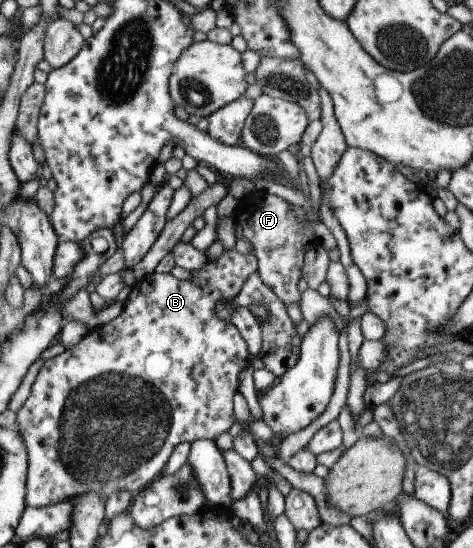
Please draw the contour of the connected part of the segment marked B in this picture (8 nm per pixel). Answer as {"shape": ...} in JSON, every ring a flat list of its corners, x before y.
{"shape":[[223,250,216,260,196,272,194,279,179,280,175,276,167,274,151,274,145,276,141,282,131,286,130,295,124,303,123,313,109,325,99,326,91,330,91,333,77,346,67,349,59,357,45,361,40,368,32,391,17,413,17,429,26,439,27,449,30,452,30,474,27,482,27,505,29,507,45,508,45,506,58,505,59,502,73,501,84,494,97,492,107,498,111,494,131,492,133,496,147,490,153,482,157,482,163,475,165,466,169,462,169,456,173,454,175,446,183,442,190,444,200,439,217,441,224,433,233,429,236,423,233,412,233,398,239,393,239,378,241,372,251,365,251,352,243,336,237,327,227,320,221,320,215,312,217,302,223,299,233,299,237,290,245,286,249,276,259,271,259,260,251,252,241,254,237,250]]}

